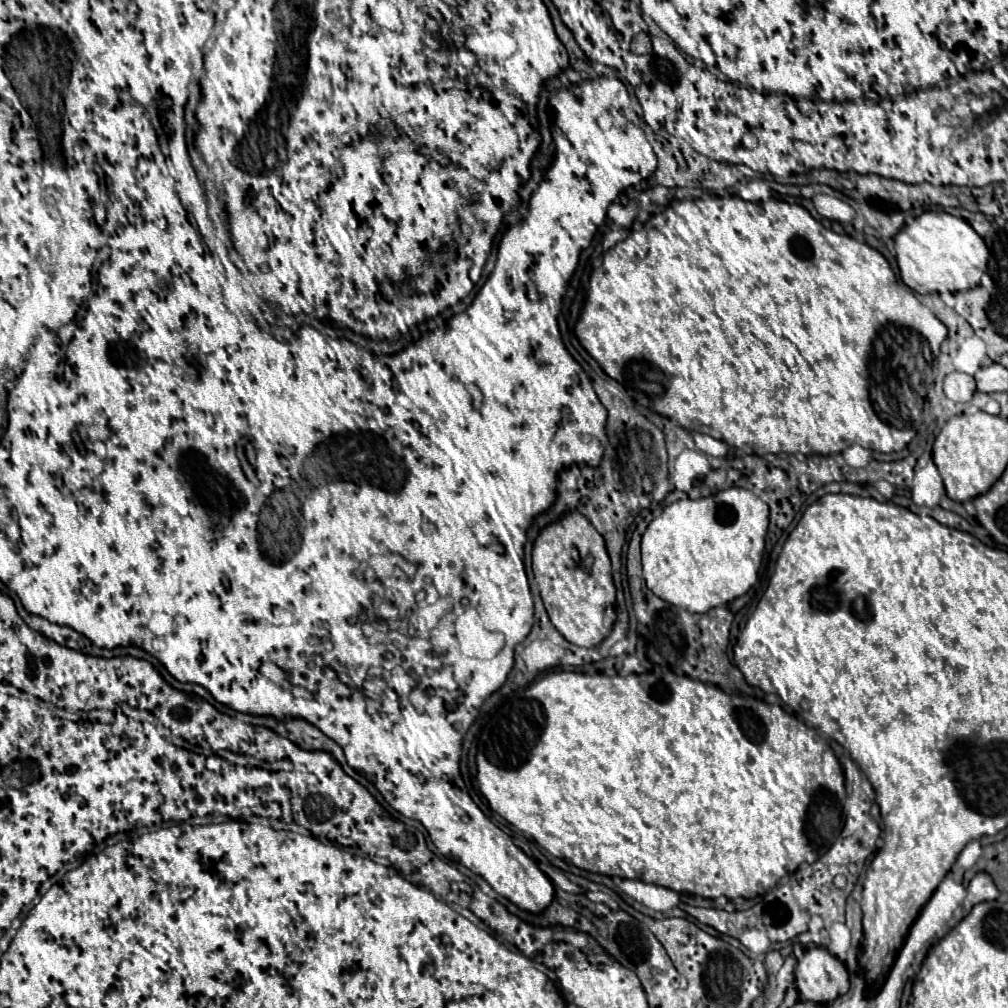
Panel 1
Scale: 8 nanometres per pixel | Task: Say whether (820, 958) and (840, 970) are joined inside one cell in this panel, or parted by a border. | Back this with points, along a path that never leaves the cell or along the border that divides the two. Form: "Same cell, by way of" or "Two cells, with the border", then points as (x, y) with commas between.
Same cell, by way of (833, 967)

